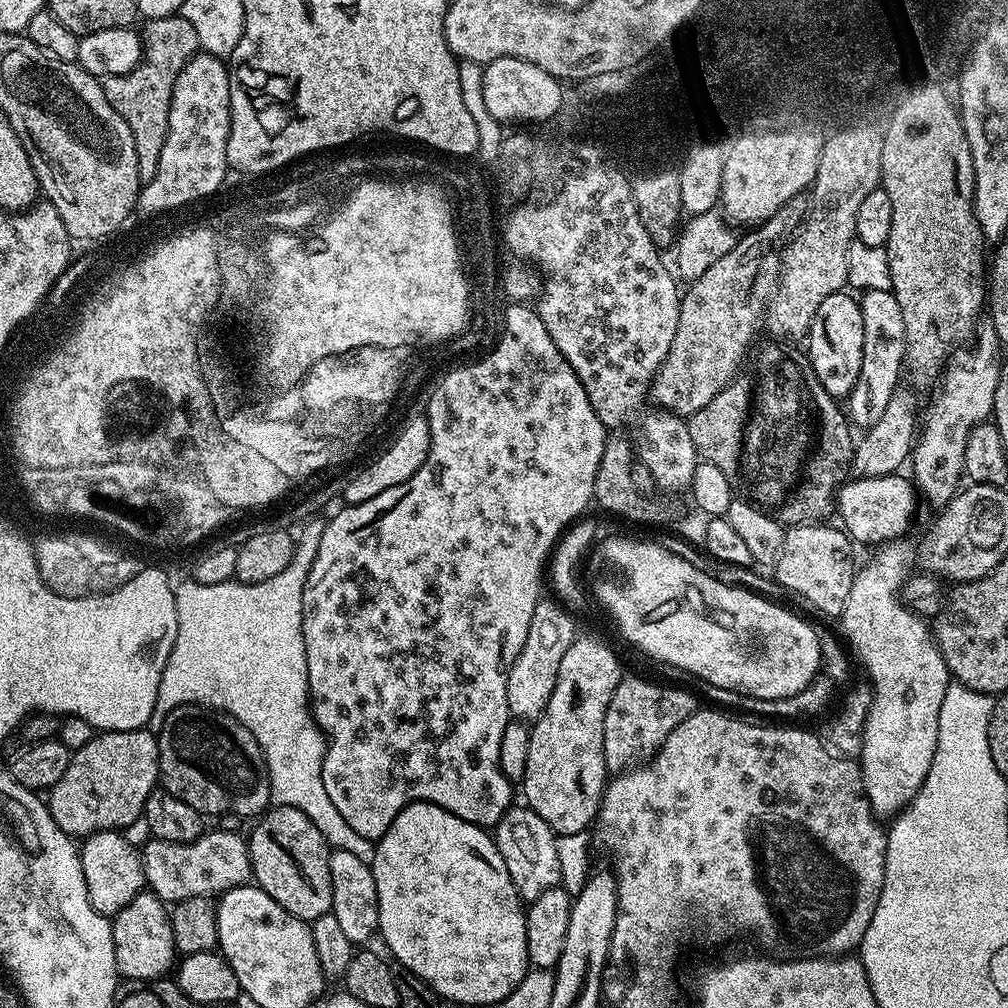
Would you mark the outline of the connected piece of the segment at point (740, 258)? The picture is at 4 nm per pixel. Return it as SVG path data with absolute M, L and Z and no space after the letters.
M807 191L794 194L794 198L790 198L777 212L765 220L764 223L755 225L745 236L741 235L730 250L726 250L726 254L722 254L722 258L718 258L718 262L714 262L714 266L710 266L710 270L706 270L706 274L702 274L702 278L691 281L683 289L680 297L680 317L678 318L678 330L674 334L674 342L670 346L670 350L666 354L666 358L662 362L662 366L656 371L656 377L652 379L652 387L650 389L650 396L653 401L657 400L661 409L669 412L675 412L677 416L685 418L694 415L698 410L702 410L702 406L707 406L714 398L714 394L718 394L723 390L732 380L733 376L740 371L742 365L746 360L746 353L749 351L748 343L752 340L752 335L756 332L756 327L761 327L762 321L766 316L766 309L772 300L772 296L776 292L776 286L780 282L780 258L785 248L788 246L788 241L792 239L794 233L803 225L804 218L808 214L808 205L810 203L810 196Z

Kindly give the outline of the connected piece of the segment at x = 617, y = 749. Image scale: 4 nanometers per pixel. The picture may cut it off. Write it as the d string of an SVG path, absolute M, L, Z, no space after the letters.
M625 675L610 698L610 706L606 706L606 722L602 722L602 750L609 773L627 772L628 769L651 760L671 732L678 730L678 726L682 726L682 722L686 722L686 718L690 718L690 714L697 711L697 708L695 698L684 688L671 688L668 684L655 684L640 676Z

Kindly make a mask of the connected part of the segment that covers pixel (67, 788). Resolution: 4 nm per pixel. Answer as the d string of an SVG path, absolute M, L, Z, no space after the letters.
M147 727L129 732L100 732L72 753L66 774L47 793L46 803L54 822L70 837L124 830L127 824L143 817L146 798L157 791L159 778L158 742Z

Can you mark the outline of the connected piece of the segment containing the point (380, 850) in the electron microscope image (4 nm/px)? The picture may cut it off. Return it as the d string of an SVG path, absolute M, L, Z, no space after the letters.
M414 802L407 804L390 822L390 826L382 834L380 840L375 841L376 853L372 859L372 873L374 882L378 886L378 929L379 939L384 939L386 947L392 951L391 959L399 967L409 968L418 978L427 982L437 996L445 1001L453 1000L456 1004L488 1004L494 1006L502 1002L522 982L522 978L530 971L528 951L526 950L526 908L522 903L514 882L510 882L510 870L506 870L506 862L502 862L502 854L498 854L495 839L485 829L477 824L466 822L446 810L442 806L434 806L430 802Z

